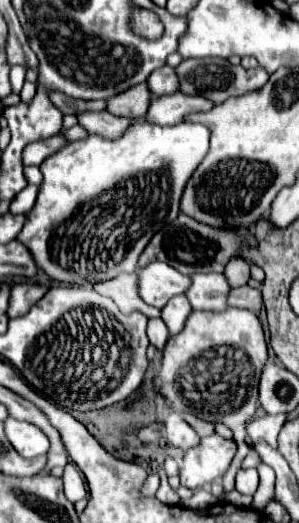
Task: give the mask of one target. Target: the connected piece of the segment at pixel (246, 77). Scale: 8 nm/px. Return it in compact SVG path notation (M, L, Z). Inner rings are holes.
M205 57L205 59L183 59L181 65L175 69L179 77L179 91L187 95L203 95L213 103L223 103L225 99L233 95L243 95L255 89L261 89L265 81L269 79L267 71L257 67L257 69L243 69L241 65L233 67L227 59L219 57Z

